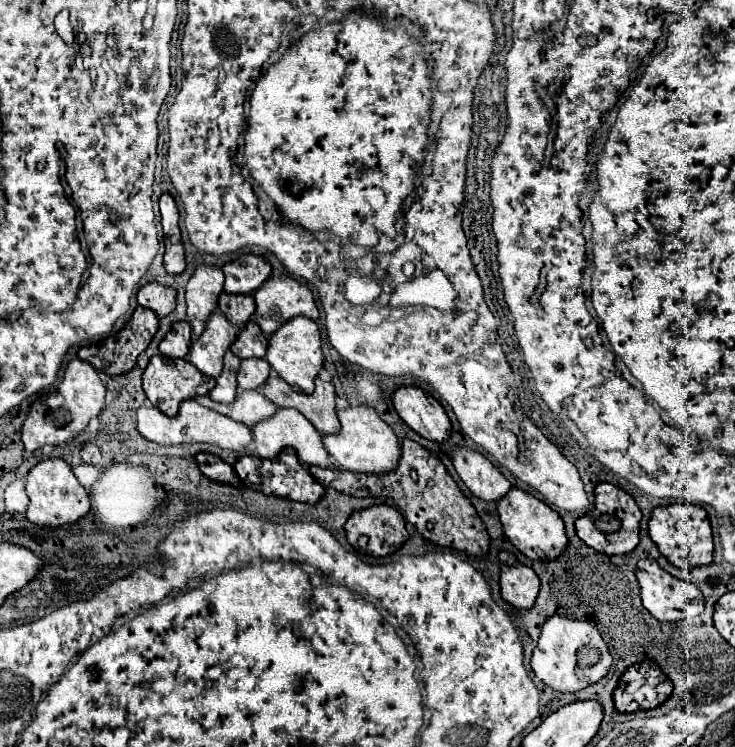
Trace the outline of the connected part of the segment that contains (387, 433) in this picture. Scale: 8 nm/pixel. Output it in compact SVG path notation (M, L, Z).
M348 406L338 412L342 432L336 436L324 436L324 448L336 460L342 470L350 472L366 472L366 474L386 474L396 470L396 464L402 456L400 440L394 430L368 406Z

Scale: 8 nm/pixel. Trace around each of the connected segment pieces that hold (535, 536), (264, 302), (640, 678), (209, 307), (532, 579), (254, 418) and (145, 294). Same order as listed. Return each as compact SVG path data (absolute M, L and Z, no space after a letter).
M512 488L508 492L508 496L504 496L498 502L498 514L500 514L500 522L502 522L502 528L504 528L504 534L508 536L508 540L528 558L536 560L536 554L540 554L540 558L556 560L556 556L564 554L564 548L568 546L564 522L550 506L546 506L538 498L526 494L518 488Z
M288 276L270 278L254 292L254 300L254 320L266 336L272 336L282 324L286 324L294 316L318 320L318 308L314 304L310 288Z
M652 662L634 664L624 672L614 690L614 704L620 712L648 710L660 706L670 694L674 684Z
M200 266L186 284L186 304L188 304L188 324L194 338L198 338L210 314L218 308L218 296L224 286L224 272L212 266Z
M500 552L500 592L502 598L514 608L530 610L538 596L538 576L532 568L520 564L510 552Z
M258 390L238 392L238 396L232 404L218 404L218 402L210 400L208 396L198 396L196 402L214 410L214 412L220 412L220 414L224 414L224 416L240 422L240 424L246 424L246 426L254 426L262 420L268 420L278 410L278 406L274 402L270 402Z
M150 282L140 288L138 304L154 310L158 318L164 318L166 314L170 314L176 308L176 290L156 284L156 282Z

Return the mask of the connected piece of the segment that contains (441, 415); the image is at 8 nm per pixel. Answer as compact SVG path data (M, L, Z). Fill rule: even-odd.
M416 386L400 388L392 396L398 416L422 438L432 442L446 442L452 434L450 418L442 404Z

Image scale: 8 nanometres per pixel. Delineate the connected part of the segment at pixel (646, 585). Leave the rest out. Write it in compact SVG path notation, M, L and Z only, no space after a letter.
M640 560L638 568L636 568L636 578L638 578L640 588L642 588L642 594L640 594L642 604L654 618L658 618L662 622L676 622L676 620L694 618L694 616L702 614L704 596L702 596L700 588L696 584L674 578L672 574L662 570L656 560Z

